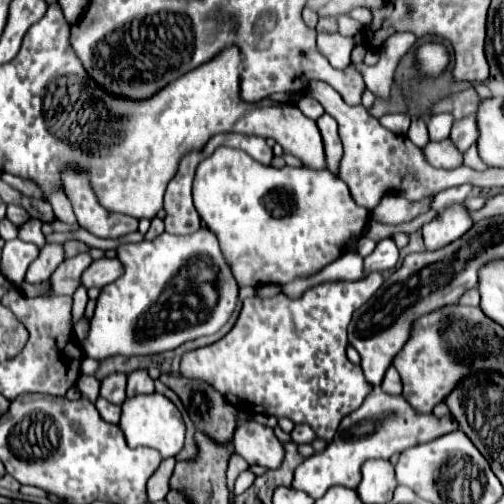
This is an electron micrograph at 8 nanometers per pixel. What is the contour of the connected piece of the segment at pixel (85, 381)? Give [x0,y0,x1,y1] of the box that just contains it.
[77,375,100,404]

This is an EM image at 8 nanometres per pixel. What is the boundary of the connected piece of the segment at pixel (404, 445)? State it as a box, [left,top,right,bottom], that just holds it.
[293,387,459,499]

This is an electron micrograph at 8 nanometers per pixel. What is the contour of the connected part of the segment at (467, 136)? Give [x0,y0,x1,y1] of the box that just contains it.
[449,115,479,151]

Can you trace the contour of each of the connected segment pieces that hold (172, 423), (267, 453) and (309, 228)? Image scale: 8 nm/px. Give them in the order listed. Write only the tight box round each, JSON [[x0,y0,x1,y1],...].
[[119,395,185,459],[233,421,285,471],[193,147,369,287]]

